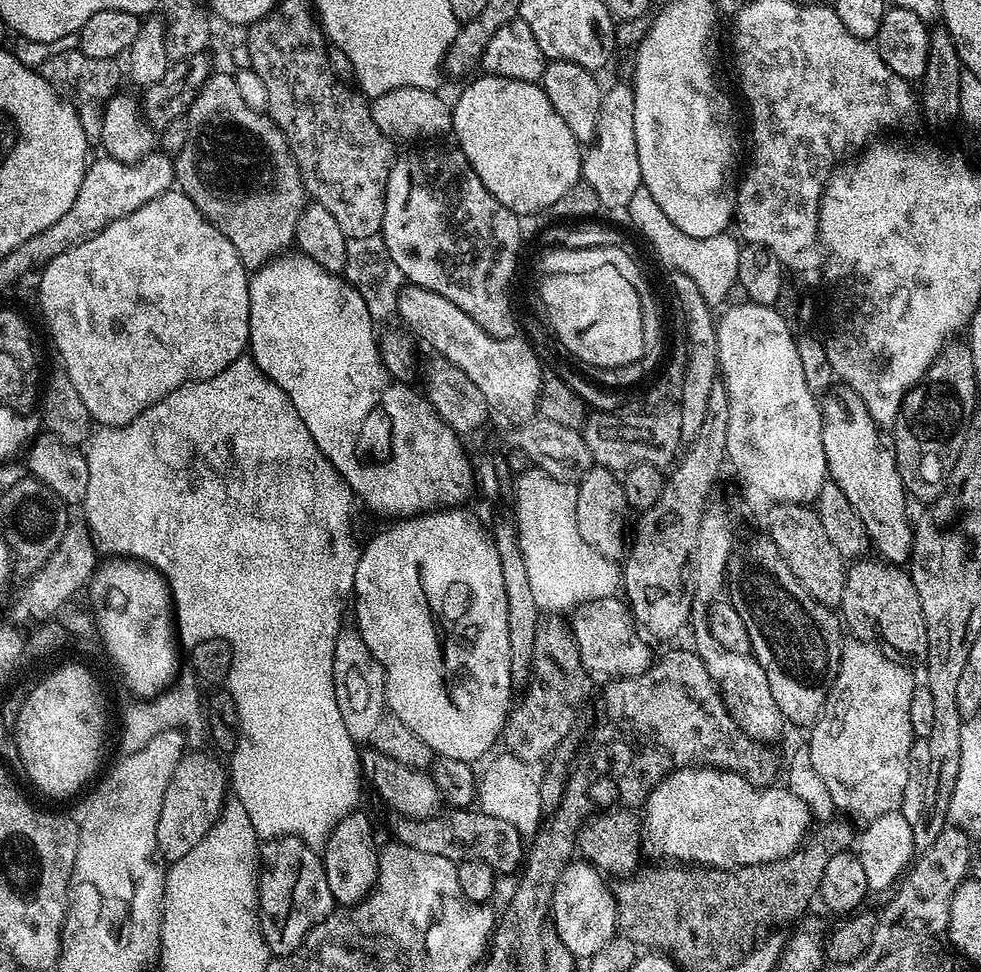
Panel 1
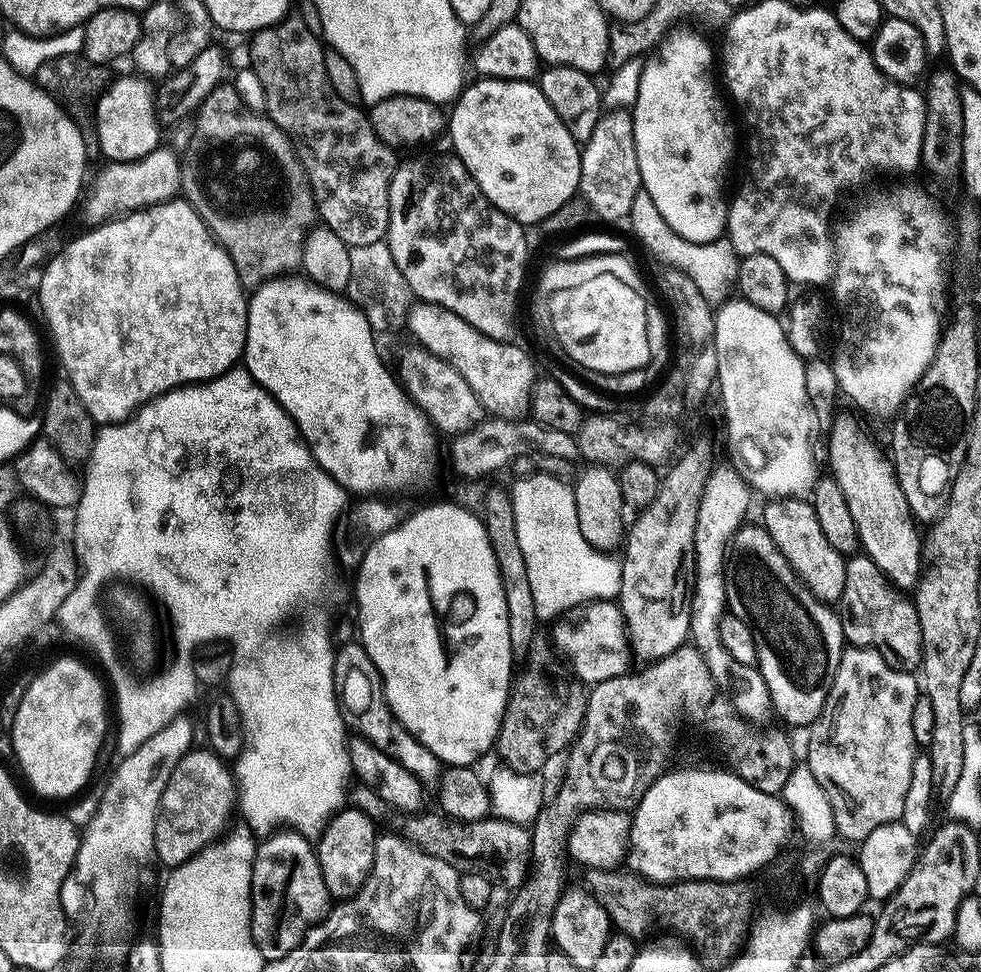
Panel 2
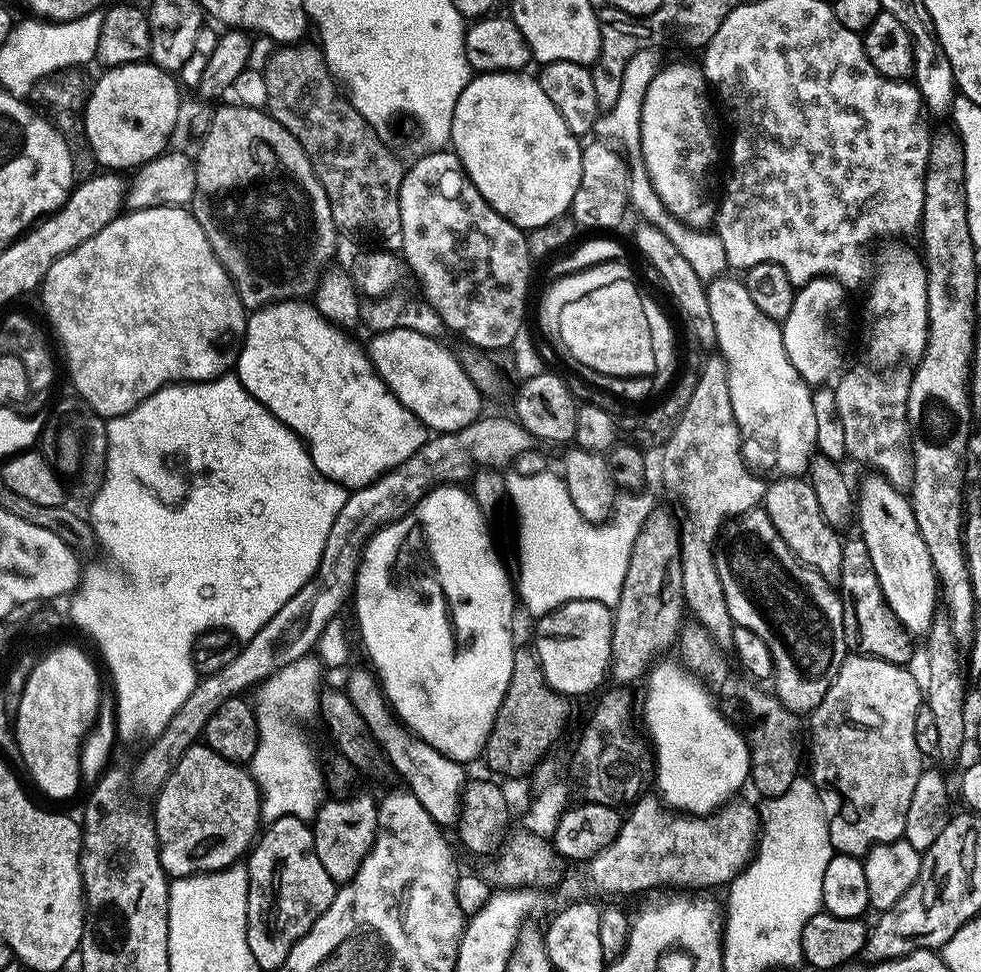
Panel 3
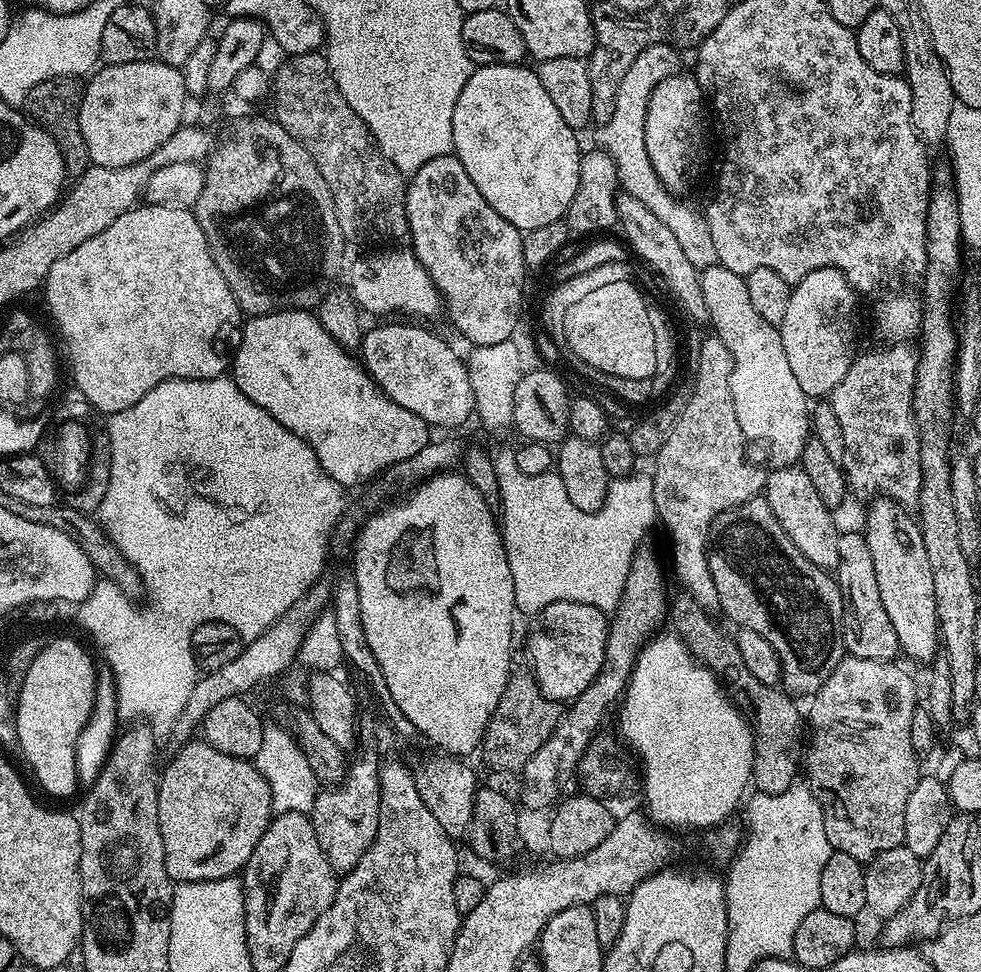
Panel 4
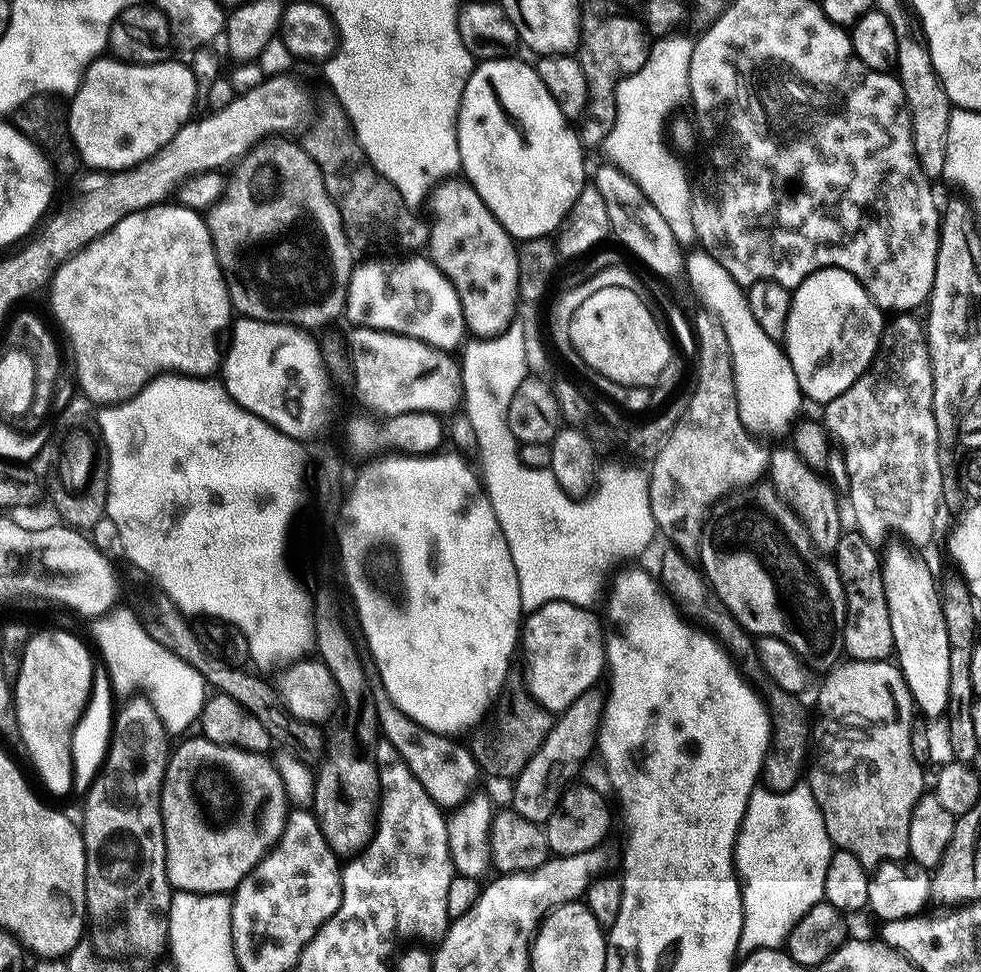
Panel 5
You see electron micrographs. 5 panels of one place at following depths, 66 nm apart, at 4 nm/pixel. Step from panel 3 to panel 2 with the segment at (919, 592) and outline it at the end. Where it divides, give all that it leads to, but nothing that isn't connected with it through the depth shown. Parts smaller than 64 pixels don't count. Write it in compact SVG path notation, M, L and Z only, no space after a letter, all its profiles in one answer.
M836 418L830 429L832 440L828 444L828 464L830 474L842 486L842 494L846 494L846 503L850 506L850 514L854 514L856 529L860 534L860 548L863 555L870 557L897 588L901 590L915 589L920 579L922 563L920 564L920 536L916 533L917 521L906 502L906 494L896 476L896 469L889 457L870 437L864 433L864 428L856 420Z

